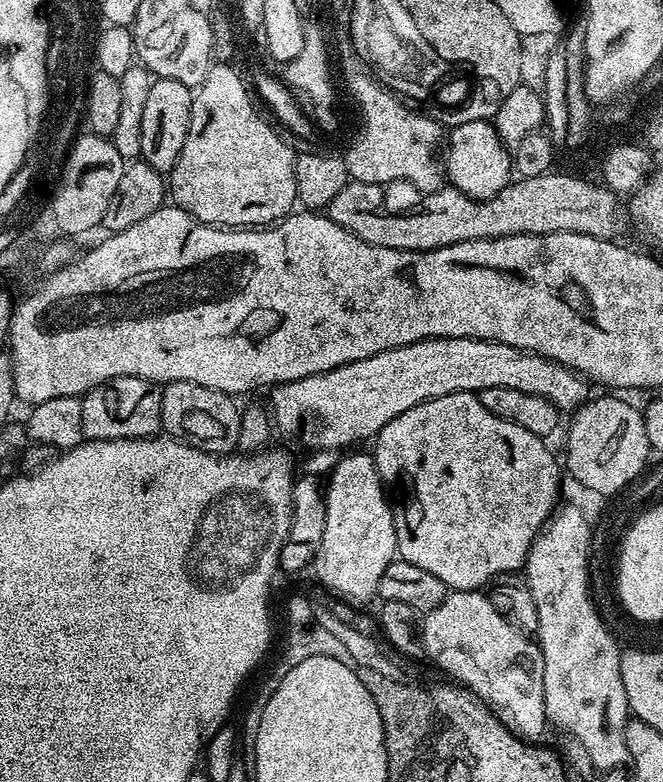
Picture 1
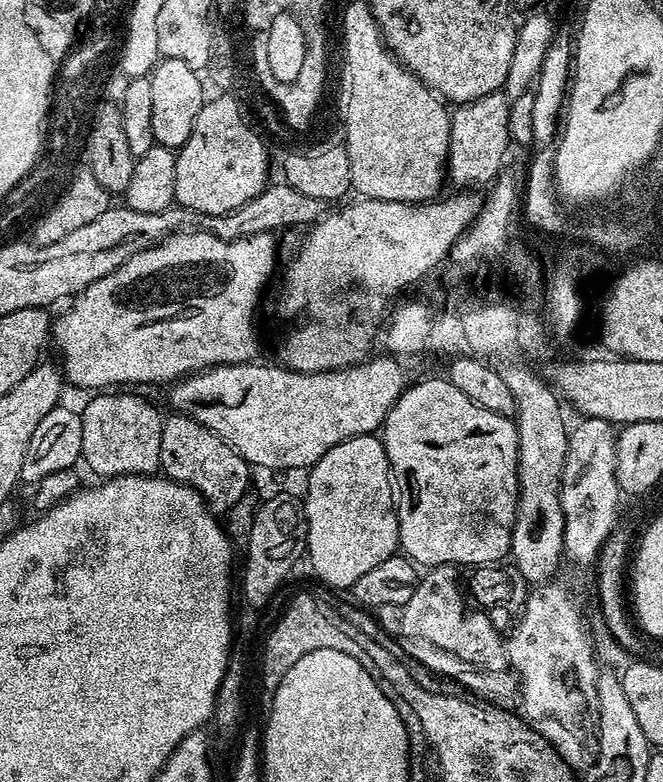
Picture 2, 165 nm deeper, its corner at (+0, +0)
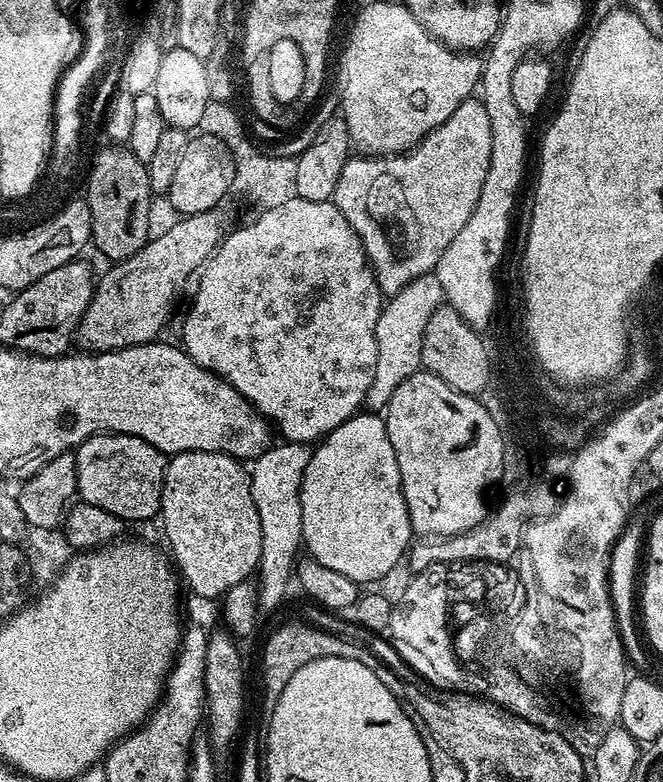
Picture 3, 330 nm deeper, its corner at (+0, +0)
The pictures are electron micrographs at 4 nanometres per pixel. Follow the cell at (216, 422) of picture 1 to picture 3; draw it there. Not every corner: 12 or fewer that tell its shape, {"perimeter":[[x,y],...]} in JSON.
{"perimeter":[[180,452],[158,520],[183,583],[219,601],[259,566],[241,461]]}

